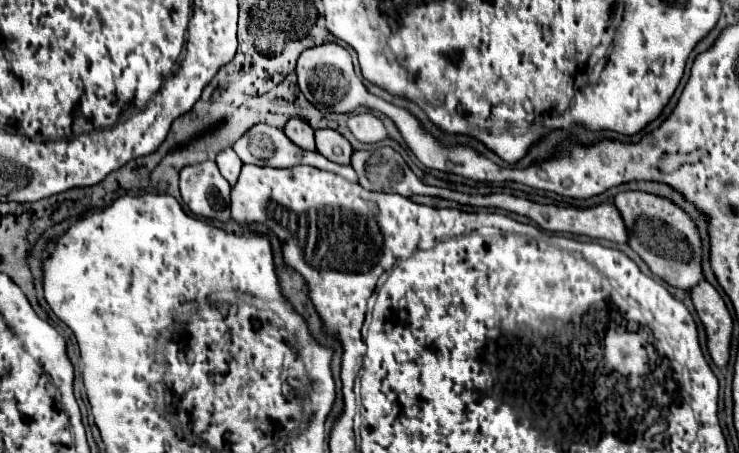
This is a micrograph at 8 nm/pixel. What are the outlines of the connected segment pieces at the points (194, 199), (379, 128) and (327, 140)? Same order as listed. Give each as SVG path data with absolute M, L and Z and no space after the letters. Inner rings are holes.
M212 161L188 165L180 173L182 201L194 215L228 223L232 219L230 191L232 187L220 177L220 171Z
M360 113L360 115L350 117L348 127L350 127L352 135L364 143L378 143L388 137L382 119L376 117L374 113Z
M320 129L320 131L316 131L316 151L322 153L324 157L328 157L334 163L340 163L340 165L350 165L350 159L352 159L352 153L354 153L350 141L344 139L334 129ZM334 147L340 147L342 155L336 155Z

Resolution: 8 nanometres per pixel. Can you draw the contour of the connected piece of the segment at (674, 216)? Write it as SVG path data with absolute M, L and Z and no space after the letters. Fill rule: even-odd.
M644 191L618 193L614 205L620 209L628 225L628 245L646 261L652 273L680 289L692 289L700 281L704 281L700 231L696 223L690 219L690 215L682 211L682 207L678 207L674 201L666 197L658 197Z

